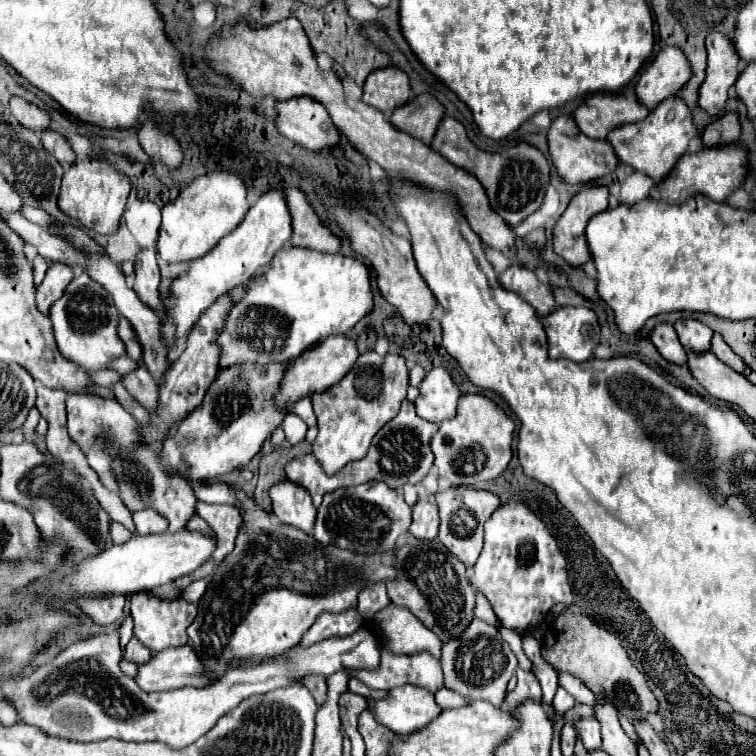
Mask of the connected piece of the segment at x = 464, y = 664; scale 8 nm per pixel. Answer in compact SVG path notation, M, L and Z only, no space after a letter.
M472 619L462 637L450 639L442 643L442 657L440 657L442 673L444 673L444 687L460 693L464 699L472 701L488 701L494 707L502 707L506 685L514 675L518 661L510 651L508 643L502 639L500 629L492 627L480 619Z

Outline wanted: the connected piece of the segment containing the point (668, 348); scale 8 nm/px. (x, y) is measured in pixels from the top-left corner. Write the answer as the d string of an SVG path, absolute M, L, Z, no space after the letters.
M668 323L656 325L656 329L652 331L650 341L654 343L654 347L658 349L658 353L660 353L666 361L670 361L670 363L674 363L674 365L684 365L684 363L688 361L688 353L686 353L684 347L680 345L678 335L676 335L676 331L674 331L672 325L668 325Z

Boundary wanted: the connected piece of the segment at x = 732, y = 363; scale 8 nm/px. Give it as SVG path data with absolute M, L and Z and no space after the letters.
M714 333L711 340L711 352L723 363L734 369L738 373L746 371L745 363L738 355L724 343L720 333Z

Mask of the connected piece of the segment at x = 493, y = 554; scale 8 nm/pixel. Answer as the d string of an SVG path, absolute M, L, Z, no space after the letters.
M520 501L498 507L484 525L484 549L468 577L474 591L482 593L502 627L530 631L558 601L572 601L566 559L548 527Z

